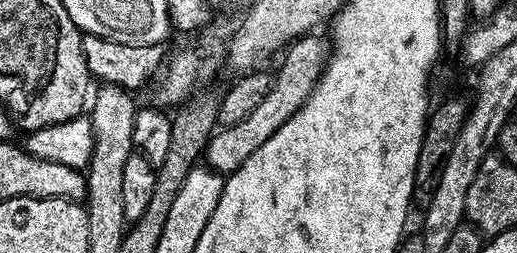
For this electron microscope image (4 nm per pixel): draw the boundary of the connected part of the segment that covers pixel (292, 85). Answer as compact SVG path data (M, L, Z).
M300 36L286 47L282 55L283 63L279 71L274 71L271 87L265 92L264 99L243 120L216 129L208 138L205 162L212 170L226 176L241 168L241 164L245 164L245 160L249 160L249 156L253 156L253 152L257 152L257 148L261 148L261 144L265 144L265 140L269 140L269 136L273 136L273 132L277 132L277 128L281 128L281 124L285 124L285 120L292 118L303 106L311 89L319 81L319 75L329 57L328 43L324 39L322 42L319 38L311 37L315 36Z

